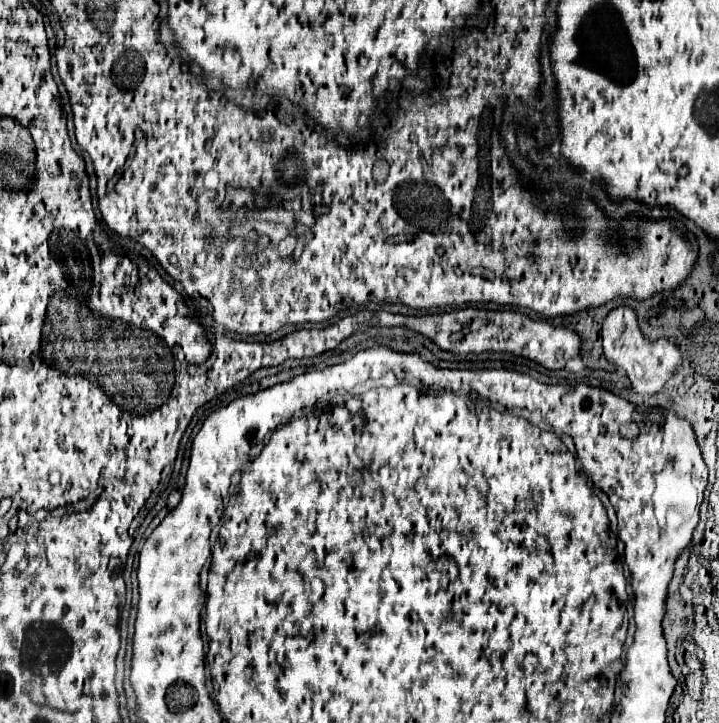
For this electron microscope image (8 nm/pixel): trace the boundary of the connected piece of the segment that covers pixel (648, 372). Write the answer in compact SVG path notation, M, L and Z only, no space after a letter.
M625 305L613 309L607 315L601 336L605 357L615 367L621 367L627 373L633 389L639 395L655 395L657 391L661 391L661 387L673 377L673 373L677 371L677 367L683 363L679 347L673 341L669 341L669 339L649 341L649 339L643 337L640 332L636 313L633 309L625 307Z

